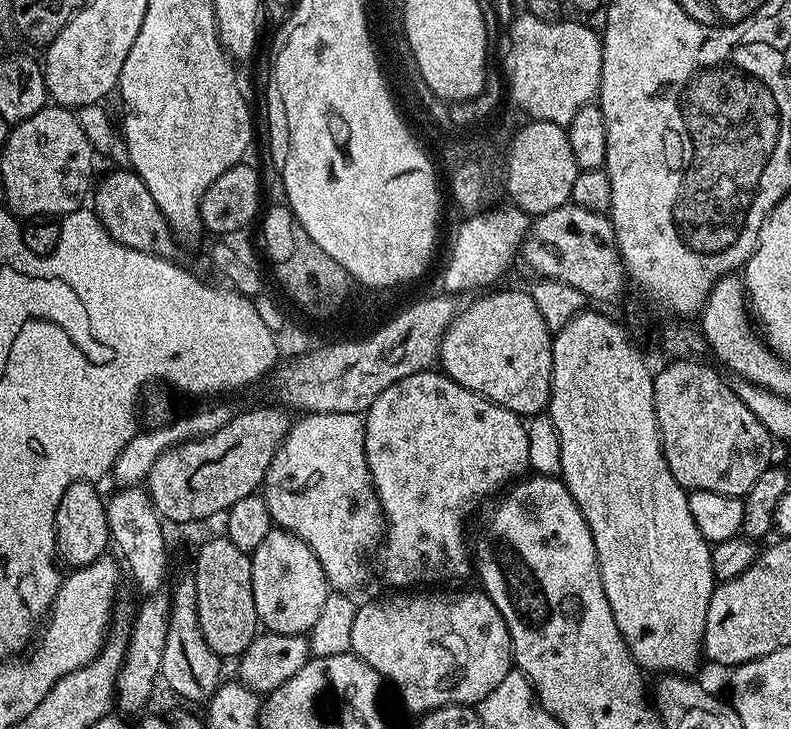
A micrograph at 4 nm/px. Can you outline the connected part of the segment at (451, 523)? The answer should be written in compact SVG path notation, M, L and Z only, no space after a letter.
M429 370L410 374L410 378L402 378L398 382L394 382L394 386L386 386L386 390L382 390L382 394L378 394L378 398L374 398L374 402L368 407L363 422L364 437L366 438L366 462L372 475L372 485L376 487L376 497L380 499L380 509L384 511L386 525L382 543L378 548L381 578L389 580L396 587L393 589L408 590L413 586L423 585L420 584L423 580L444 580L447 578L448 572L460 572L467 564L469 567L469 557L468 560L464 557L464 519L471 514L472 507L479 500L484 500L487 496L492 495L495 497L497 493L507 489L509 485L521 479L529 471L527 468L528 459L532 456L532 444L528 441L527 430L524 429L525 421L515 412L498 406L485 396L466 390L466 386L454 382L449 376L445 376L443 371Z

